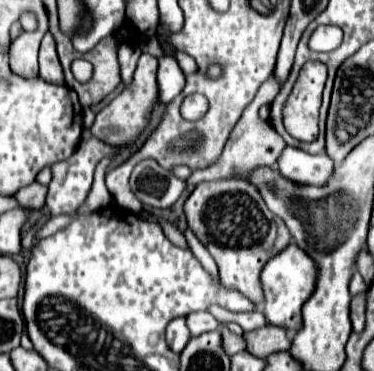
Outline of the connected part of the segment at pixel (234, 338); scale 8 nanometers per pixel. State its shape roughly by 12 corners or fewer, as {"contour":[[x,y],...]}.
{"contour":[[225,327],[223,347],[229,355],[245,351],[243,339]]}

